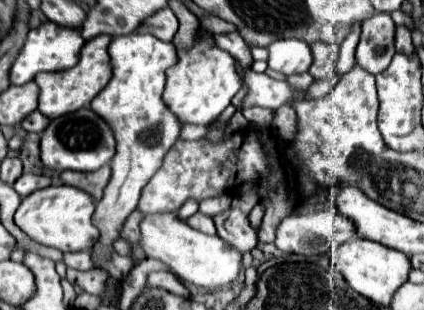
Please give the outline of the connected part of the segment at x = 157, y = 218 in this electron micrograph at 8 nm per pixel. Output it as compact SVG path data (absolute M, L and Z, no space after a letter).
M176 213L144 215L140 223L140 243L142 243L142 253L146 257L160 259L182 281L194 283L196 287L208 291L234 283L242 271L240 265L242 255L234 247L226 245L218 235L206 235L198 229L192 229L188 223L178 219Z

